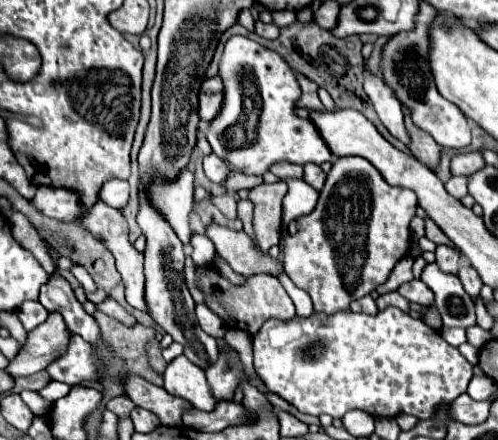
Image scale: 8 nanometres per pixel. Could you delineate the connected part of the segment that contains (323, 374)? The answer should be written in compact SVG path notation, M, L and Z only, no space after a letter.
M387 307L385 311L379 311L377 315L365 315L365 313L353 313L353 311L341 311L335 315L325 315L325 313L313 313L309 317L293 317L289 321L279 321L279 319L269 319L259 333L253 335L253 357L255 357L255 371L257 375L263 379L263 383L277 393L279 397L283 397L285 401L289 401L291 405L295 405L301 413L309 413L309 415L321 415L327 413L331 417L343 417L349 409L363 409L373 417L395 417L399 413L409 413L415 415L417 419L429 419L433 417L433 411L441 405L441 403L453 403L455 397L459 397L461 393L465 393L469 379L473 377L473 365L459 353L459 349L451 347L441 335L439 331L431 329L429 325L425 325L421 319L411 317L409 313L397 309L397 307Z

